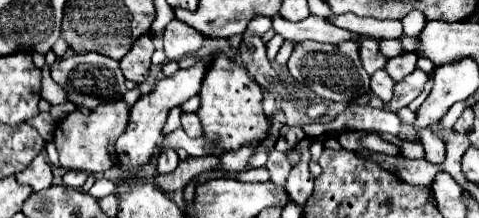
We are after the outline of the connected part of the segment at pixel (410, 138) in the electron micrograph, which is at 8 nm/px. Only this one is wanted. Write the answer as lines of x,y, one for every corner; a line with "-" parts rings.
401,122
400,133
397,135
398,139
402,142
420,143
421,139
417,131
409,124

